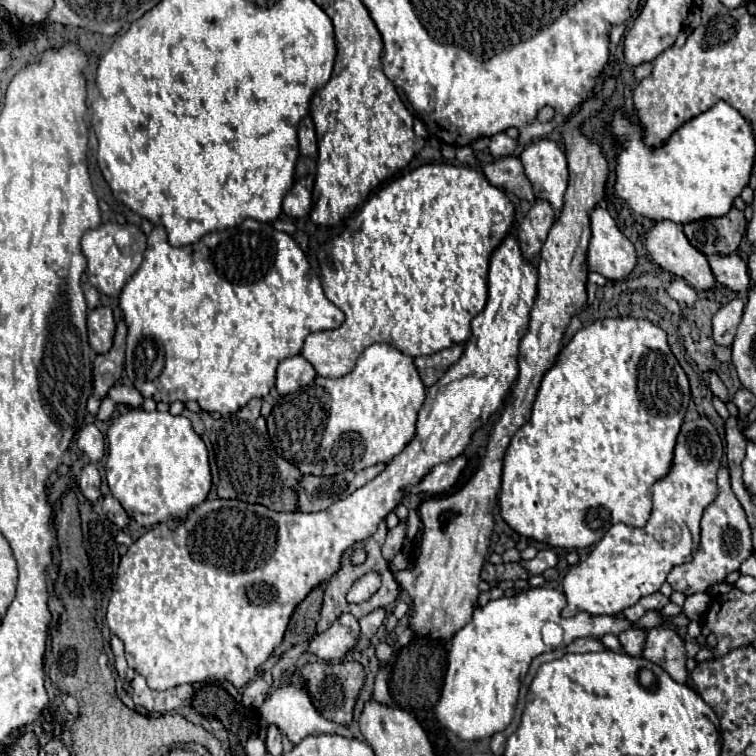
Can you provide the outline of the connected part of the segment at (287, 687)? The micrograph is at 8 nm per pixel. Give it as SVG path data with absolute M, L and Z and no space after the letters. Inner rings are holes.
M295 671L295 673L291 673L291 675L287 675L287 677L281 679L281 685L259 707L259 713L261 713L261 717L263 717L265 723L277 725L281 729L281 733L291 741L291 745L297 745L303 737L315 735L315 733L339 733L339 735L351 737L351 733L347 731L347 727L323 719L321 713L313 707L309 691L307 691L307 685L305 685L305 677L299 671Z

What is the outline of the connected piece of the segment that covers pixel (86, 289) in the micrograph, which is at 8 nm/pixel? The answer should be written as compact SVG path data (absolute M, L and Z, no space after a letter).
M83 277L83 283L81 283L81 287L83 287L83 293L85 293L85 301L87 301L87 307L89 309L95 309L97 305L99 305L99 291Z

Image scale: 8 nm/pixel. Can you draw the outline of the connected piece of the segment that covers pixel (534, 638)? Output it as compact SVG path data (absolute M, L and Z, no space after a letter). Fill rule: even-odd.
M542 586L477 607L471 623L457 631L451 641L441 696L435 709L439 723L465 741L485 739L503 731L513 719L519 687L533 657L547 651L541 639L541 627L545 621L555 621L565 629L565 645L579 637L601 639L607 633L619 635L631 627L623 617L577 613L575 617L563 619L561 611L565 603L567 599L561 591Z

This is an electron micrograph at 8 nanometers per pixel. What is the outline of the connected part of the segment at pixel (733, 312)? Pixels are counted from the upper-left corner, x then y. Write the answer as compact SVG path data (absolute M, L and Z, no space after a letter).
M733 299L723 305L713 317L713 339L721 347L731 347L737 333L737 325L743 315L743 299Z

